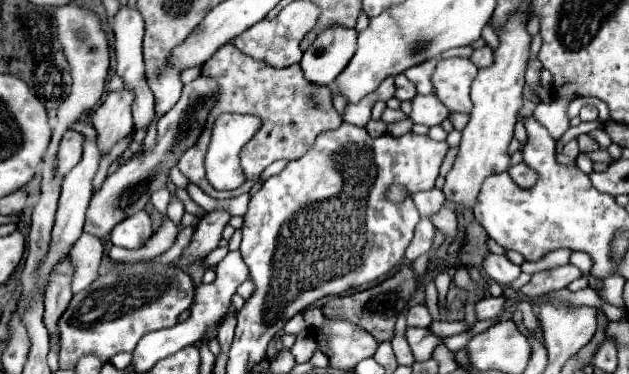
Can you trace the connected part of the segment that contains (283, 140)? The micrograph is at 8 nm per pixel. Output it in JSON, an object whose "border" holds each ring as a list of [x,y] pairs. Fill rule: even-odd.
{"border":[[[224,44],[220,50],[214,52],[210,60],[202,66],[202,76],[214,78],[218,84],[218,98],[208,114],[206,126],[202,130],[202,136],[198,142],[188,148],[178,162],[180,172],[196,186],[200,186],[208,196],[224,200],[224,198],[236,198],[244,192],[250,192],[254,182],[260,178],[264,168],[268,168],[272,162],[284,158],[284,160],[298,160],[302,154],[306,154],[314,146],[314,138],[324,132],[338,128],[342,124],[342,116],[332,106],[332,88],[312,84],[304,78],[304,72],[300,64],[292,64],[288,68],[276,68],[262,60],[254,60],[252,56],[246,56],[244,52],[238,52],[234,44]],[[224,114],[252,114],[262,120],[256,136],[242,148],[240,162],[246,174],[246,180],[242,186],[230,192],[218,192],[214,190],[204,176],[204,150],[208,148],[210,128],[212,122]]]}

